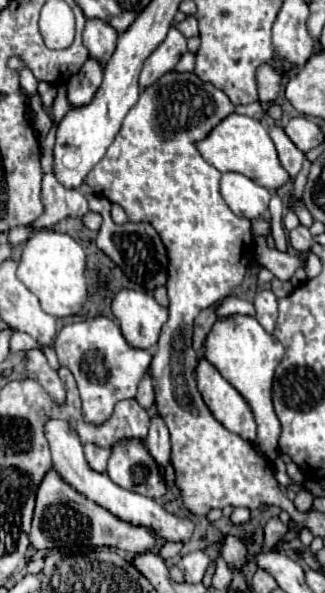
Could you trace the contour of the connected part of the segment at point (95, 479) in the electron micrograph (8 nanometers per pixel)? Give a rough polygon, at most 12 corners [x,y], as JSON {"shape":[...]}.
{"shape":[[68,421],[44,423],[56,471],[116,517],[186,543],[190,519],[90,469]]}

